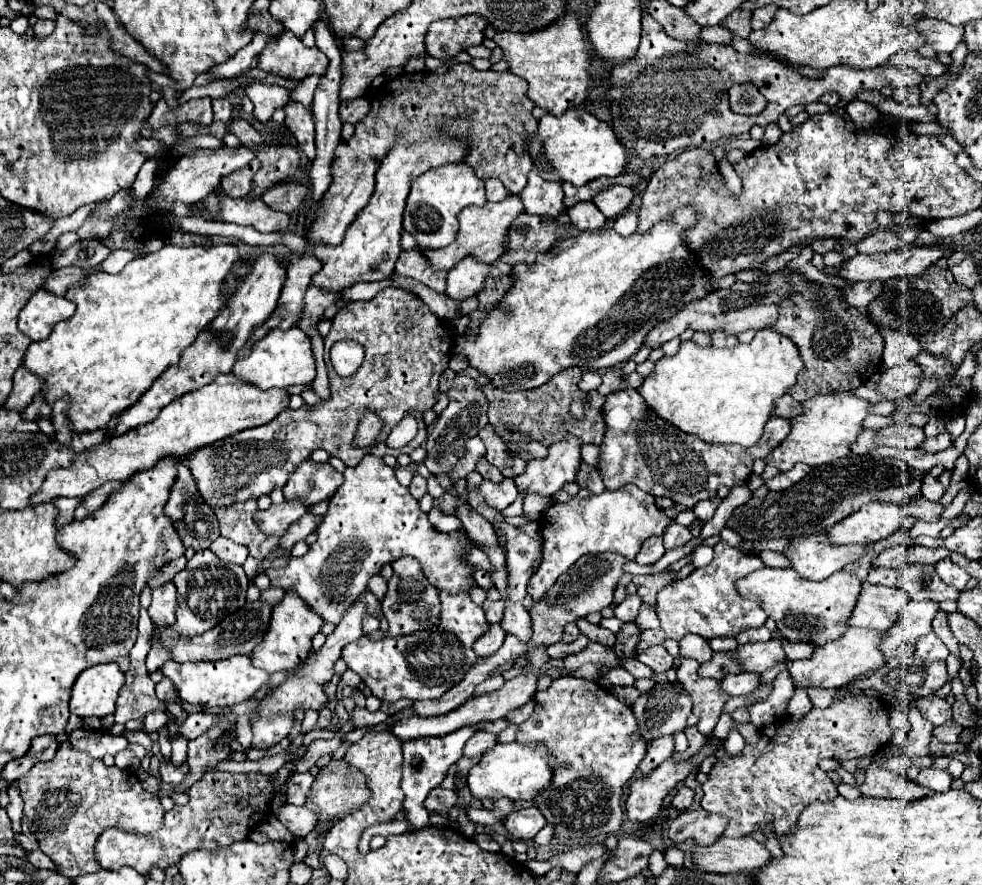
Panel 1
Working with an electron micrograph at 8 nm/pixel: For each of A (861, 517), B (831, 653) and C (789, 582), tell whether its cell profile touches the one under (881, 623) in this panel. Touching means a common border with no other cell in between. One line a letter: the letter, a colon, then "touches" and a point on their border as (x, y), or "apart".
A: apart
B: touches (869, 628)
C: touches (854, 606)

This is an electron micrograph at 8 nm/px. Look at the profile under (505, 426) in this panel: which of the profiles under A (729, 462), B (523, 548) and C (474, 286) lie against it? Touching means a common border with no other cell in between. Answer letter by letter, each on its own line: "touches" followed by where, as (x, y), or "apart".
A: touches (605, 426)
B: apart
C: apart

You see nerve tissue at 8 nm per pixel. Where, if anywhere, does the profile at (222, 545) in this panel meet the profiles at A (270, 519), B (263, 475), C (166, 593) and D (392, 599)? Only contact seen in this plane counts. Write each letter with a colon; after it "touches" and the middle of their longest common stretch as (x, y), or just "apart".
A: apart
B: apart
C: apart
D: apart

